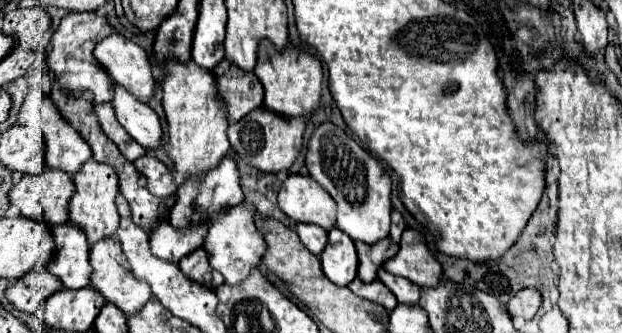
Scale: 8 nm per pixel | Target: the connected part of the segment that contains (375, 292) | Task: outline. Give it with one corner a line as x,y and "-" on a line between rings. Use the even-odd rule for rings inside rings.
355,278
351,284
349,284
349,290
355,292
357,296
365,298
365,300
371,300
375,304
381,304
385,310
393,310
397,306
395,302
395,296
391,294
391,290
387,290
379,280
371,282
371,284
365,284
365,282
359,282
359,278

